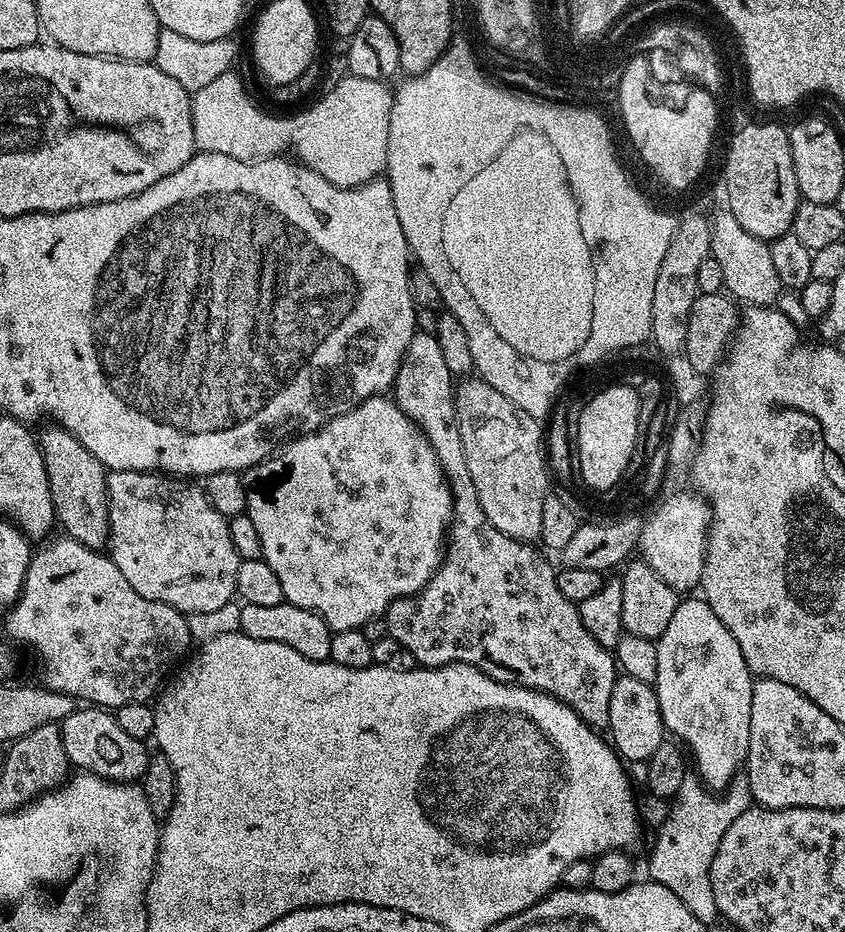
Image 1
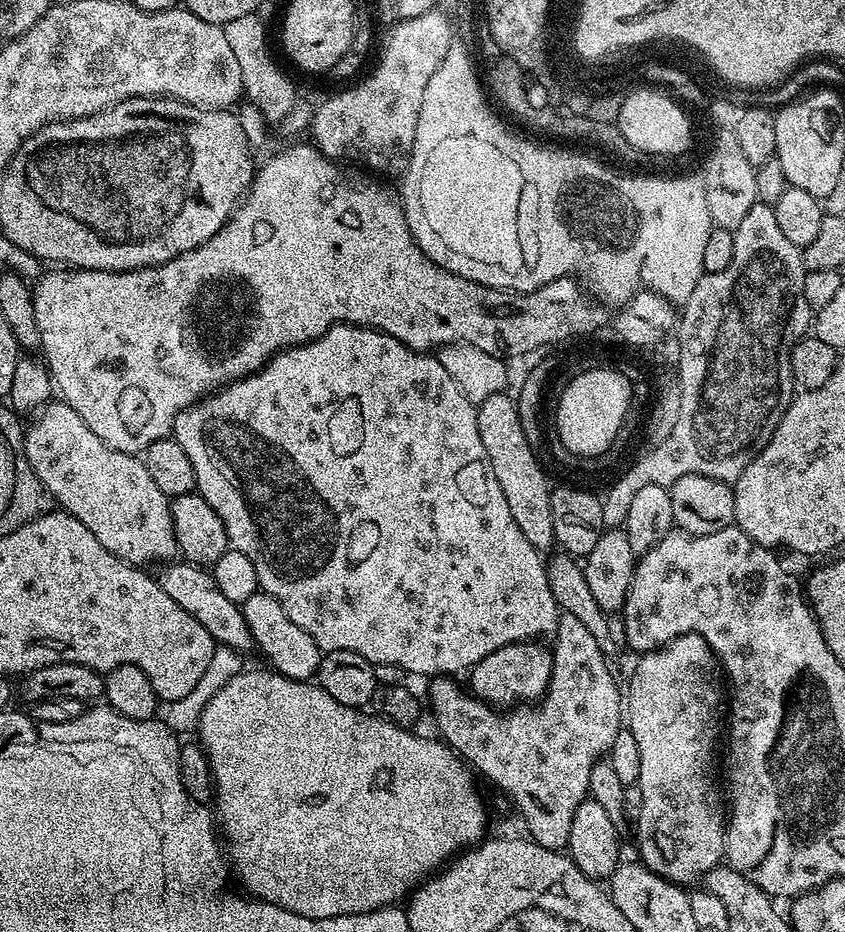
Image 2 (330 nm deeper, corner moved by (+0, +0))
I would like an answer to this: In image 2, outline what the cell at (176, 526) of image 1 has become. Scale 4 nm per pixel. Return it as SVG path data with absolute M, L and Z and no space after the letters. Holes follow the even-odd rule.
M49 402L39 409L37 416L40 417L32 425L27 425L24 433L24 453L34 474L42 482L45 493L63 511L78 518L78 522L82 522L82 526L86 526L110 554L122 558L126 563L148 566L144 564L159 565L161 562L171 561L178 549L174 538L170 497L158 490L143 459L139 455L119 452L106 446L106 442L102 442L102 438L98 438L98 434L94 434L94 430L90 430L90 426L82 422L82 418L78 418L69 404Z

